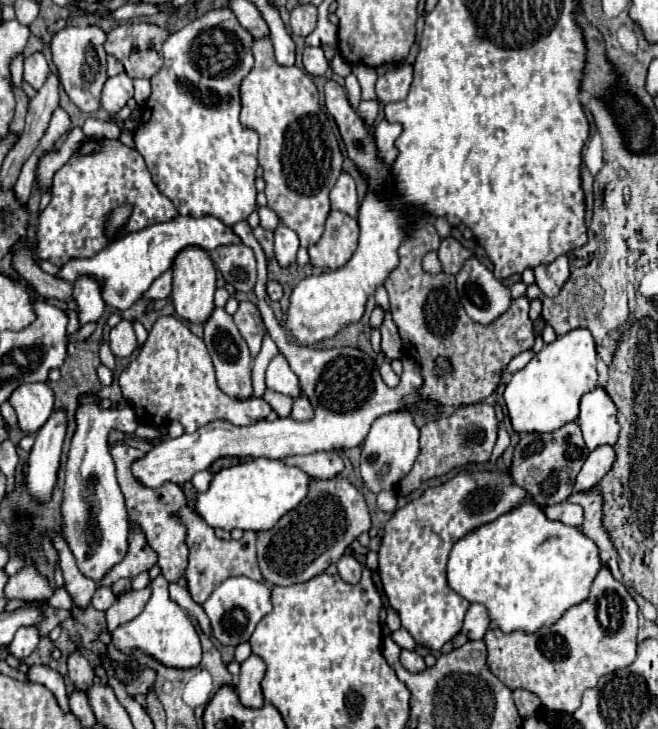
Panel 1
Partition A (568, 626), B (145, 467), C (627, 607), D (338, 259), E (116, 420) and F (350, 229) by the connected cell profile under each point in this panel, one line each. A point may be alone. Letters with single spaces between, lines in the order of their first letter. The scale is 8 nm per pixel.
A C
B
D F
E

